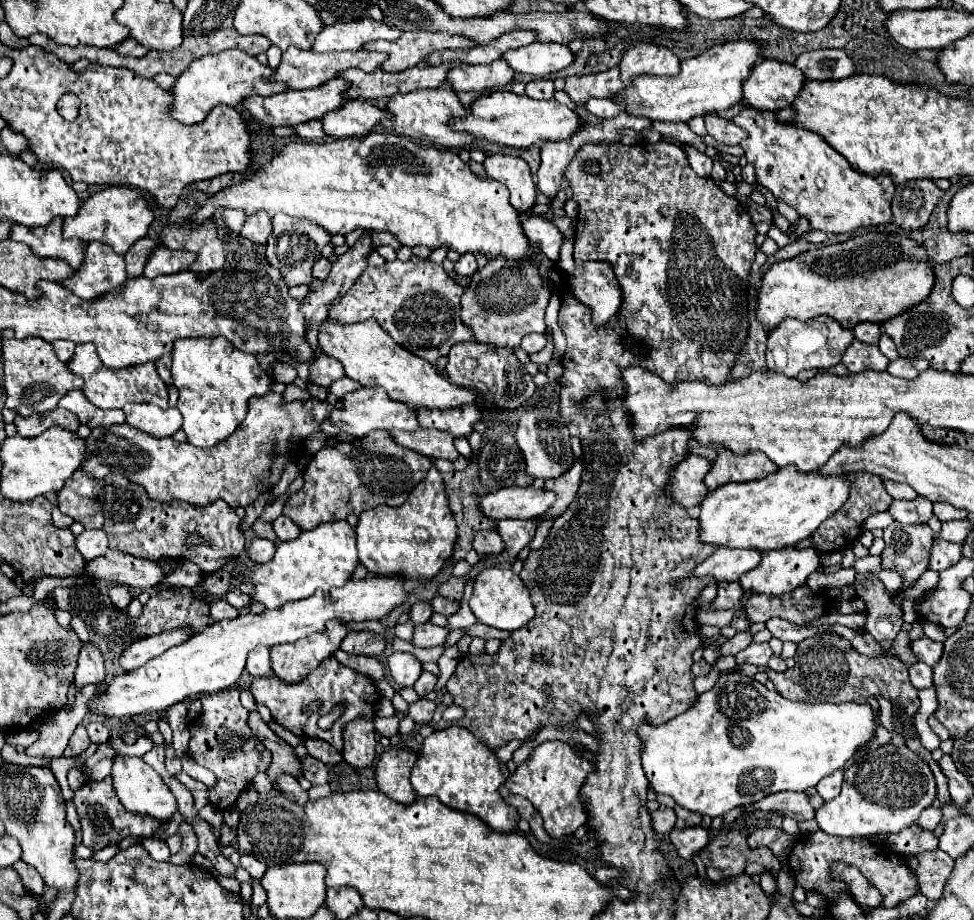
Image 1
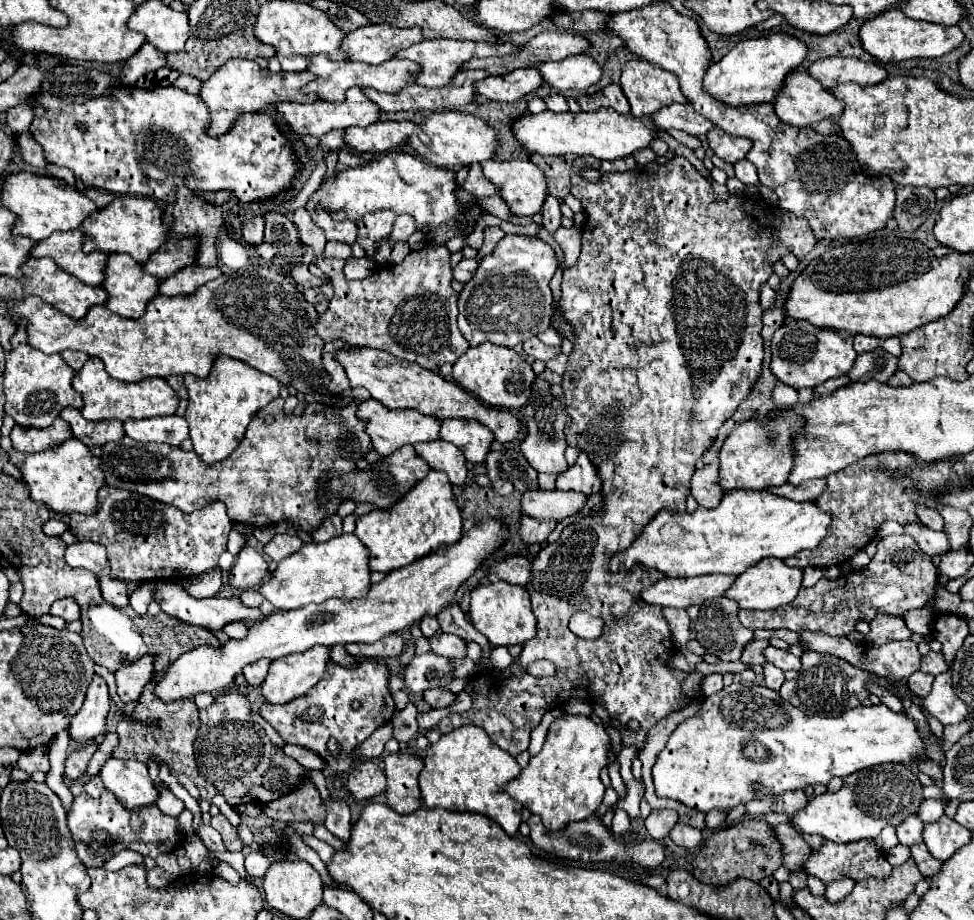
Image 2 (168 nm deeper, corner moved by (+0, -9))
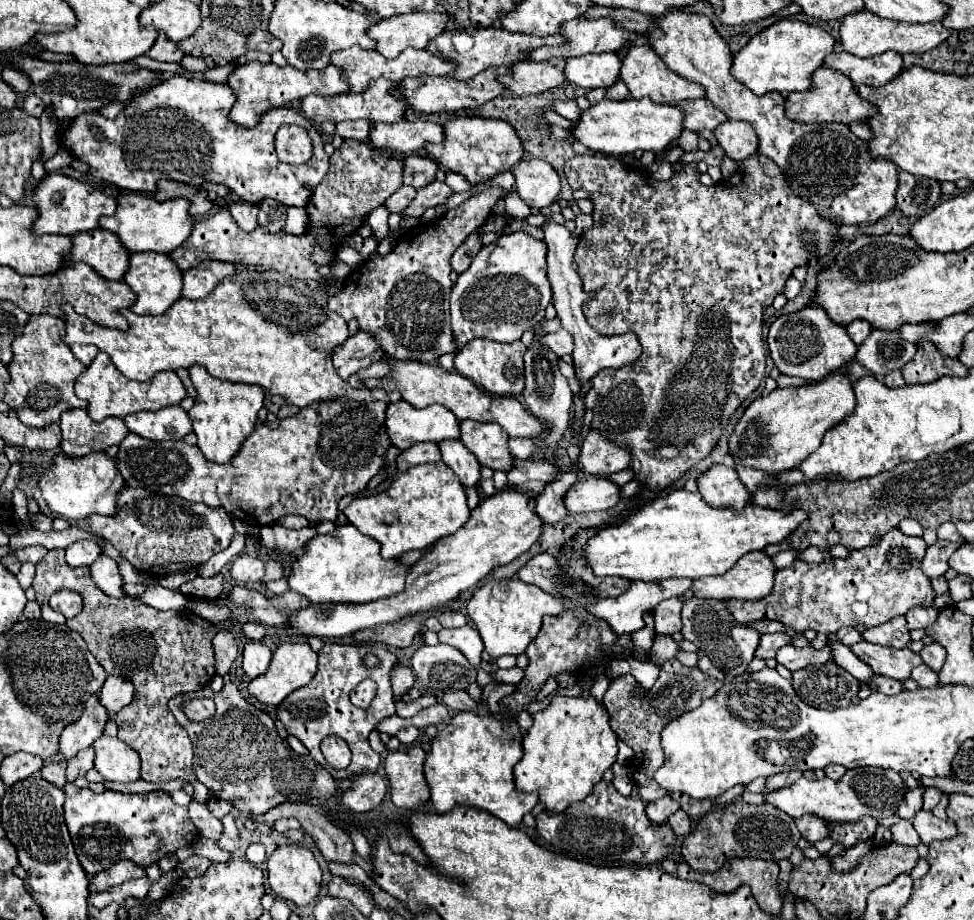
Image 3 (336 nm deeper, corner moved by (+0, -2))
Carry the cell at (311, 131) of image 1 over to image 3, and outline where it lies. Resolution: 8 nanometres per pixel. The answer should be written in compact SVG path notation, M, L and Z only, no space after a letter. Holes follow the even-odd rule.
M342 121L342 123L336 123L336 135L340 135L342 139L358 139L358 141L364 141L368 139L368 131L370 131L370 125L368 121Z

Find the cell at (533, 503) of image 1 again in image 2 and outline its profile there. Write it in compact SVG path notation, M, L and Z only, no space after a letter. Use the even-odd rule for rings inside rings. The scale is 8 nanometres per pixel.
M528 490L522 496L522 512L532 514L534 518L564 520L578 514L586 506L588 496L580 492L562 492L562 490Z

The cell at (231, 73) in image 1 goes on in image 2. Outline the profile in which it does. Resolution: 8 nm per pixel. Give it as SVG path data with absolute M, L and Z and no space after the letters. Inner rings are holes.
M252 60L226 62L222 66L222 70L216 72L216 76L212 74L212 78L204 82L204 86L200 90L200 96L204 98L204 102L212 114L212 124L208 128L208 134L222 136L236 124L238 116L242 116L246 112L260 112L276 102L286 102L286 100L290 100L290 102L316 102L316 100L320 100L318 94L302 92L302 88L306 84L310 84L312 80L316 80L316 76L312 72L300 72L300 74L276 72L274 74L268 68L258 68L258 64Z

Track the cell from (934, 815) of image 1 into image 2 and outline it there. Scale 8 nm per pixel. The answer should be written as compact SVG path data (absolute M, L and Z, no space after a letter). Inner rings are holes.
M928 798L920 804L920 820L922 822L934 822L940 816L944 816L944 802L938 798Z

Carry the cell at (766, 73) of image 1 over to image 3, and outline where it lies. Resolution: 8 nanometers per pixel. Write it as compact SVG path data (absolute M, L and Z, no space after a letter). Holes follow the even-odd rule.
M820 67L812 73L812 87L808 91L798 91L786 97L786 105L784 105L786 117L792 121L800 121L800 123L828 123L828 121L836 121L836 123L852 123L852 121L864 121L870 115L876 113L876 107L872 107L868 101L864 101L854 85L850 83L850 79L846 79L842 73L828 69L828 67Z

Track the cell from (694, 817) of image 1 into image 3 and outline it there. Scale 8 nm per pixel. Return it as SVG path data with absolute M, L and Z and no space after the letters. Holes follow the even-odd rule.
M680 791L672 793L672 797L674 797L674 799L680 803L680 807L682 807L690 817L694 817L694 819L700 819L704 813L712 811L712 807L714 807L714 803L712 803L710 799L696 801L696 799L692 799L692 797L688 797L688 795L684 795L684 793L680 793Z

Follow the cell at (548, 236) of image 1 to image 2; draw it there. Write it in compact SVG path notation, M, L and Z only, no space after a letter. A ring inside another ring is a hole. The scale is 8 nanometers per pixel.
M506 234L492 254L484 256L472 280L468 280L458 298L458 328L470 346L492 342L514 348L516 344L538 336L550 328L552 290L550 280L558 260L554 250L540 238Z

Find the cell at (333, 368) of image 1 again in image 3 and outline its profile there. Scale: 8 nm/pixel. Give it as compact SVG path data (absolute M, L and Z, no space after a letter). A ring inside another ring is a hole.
M358 331L354 337L348 337L332 353L336 373L342 379L348 379L356 371L368 367L374 361L380 361L382 357L384 357L384 351L378 347L374 337L364 331Z

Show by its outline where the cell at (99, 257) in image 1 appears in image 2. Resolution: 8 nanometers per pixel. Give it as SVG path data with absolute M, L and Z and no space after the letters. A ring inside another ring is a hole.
M110 254L102 288L110 294L108 310L122 318L140 318L146 304L158 296L160 278L144 272L142 264L128 254Z

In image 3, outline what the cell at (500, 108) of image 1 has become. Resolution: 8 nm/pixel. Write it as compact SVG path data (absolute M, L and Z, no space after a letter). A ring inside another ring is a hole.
M648 97L636 101L612 101L602 99L600 103L582 111L580 119L574 123L570 135L586 145L592 151L600 151L604 155L624 155L636 151L656 151L662 153L674 139L682 133L682 111L672 105L656 105Z

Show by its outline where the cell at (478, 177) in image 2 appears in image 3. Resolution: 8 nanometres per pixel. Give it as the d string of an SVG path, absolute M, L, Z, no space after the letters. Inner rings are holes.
M488 187L470 199L466 199L460 207L450 209L440 221L438 221L438 235L432 235L426 229L416 229L416 235L402 235L400 245L394 247L388 255L372 255L368 261L360 265L360 269L354 269L340 291L328 297L328 307L342 315L346 321L356 319L362 331L368 331L384 349L386 355L396 359L416 359L422 363L436 363L440 355L444 353L456 353L456 345L452 343L452 327L450 327L450 257L452 253L464 243L464 239L474 233L490 215L492 205L506 195L506 189L502 187Z

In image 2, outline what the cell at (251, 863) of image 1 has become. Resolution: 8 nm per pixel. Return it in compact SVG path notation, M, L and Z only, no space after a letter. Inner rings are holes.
M254 850L246 856L246 872L256 880L266 874L268 866L270 866L270 858L262 850Z

